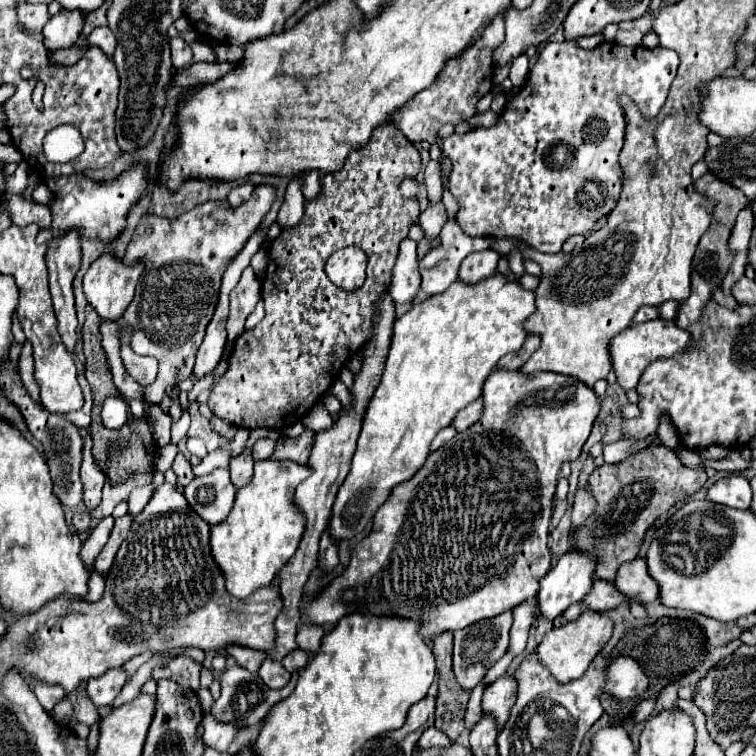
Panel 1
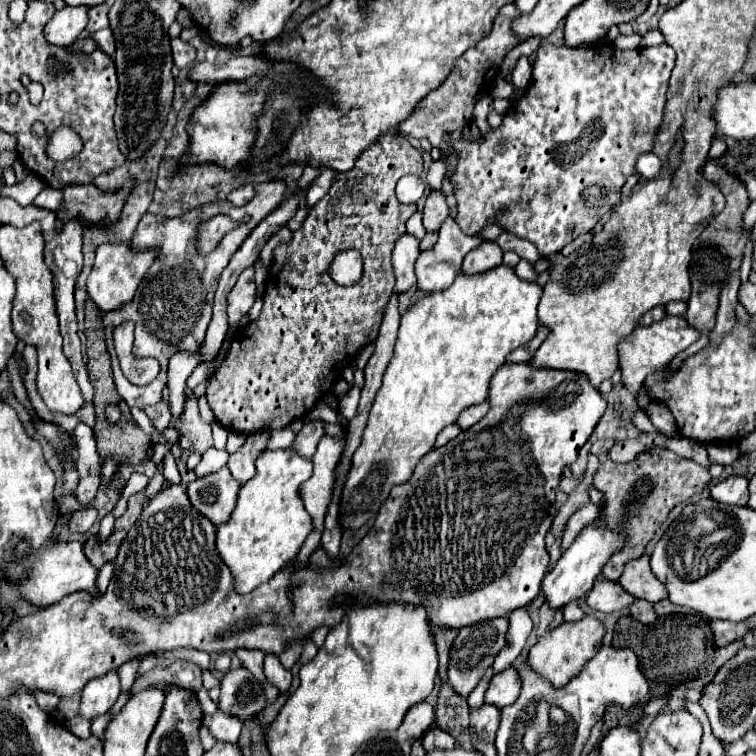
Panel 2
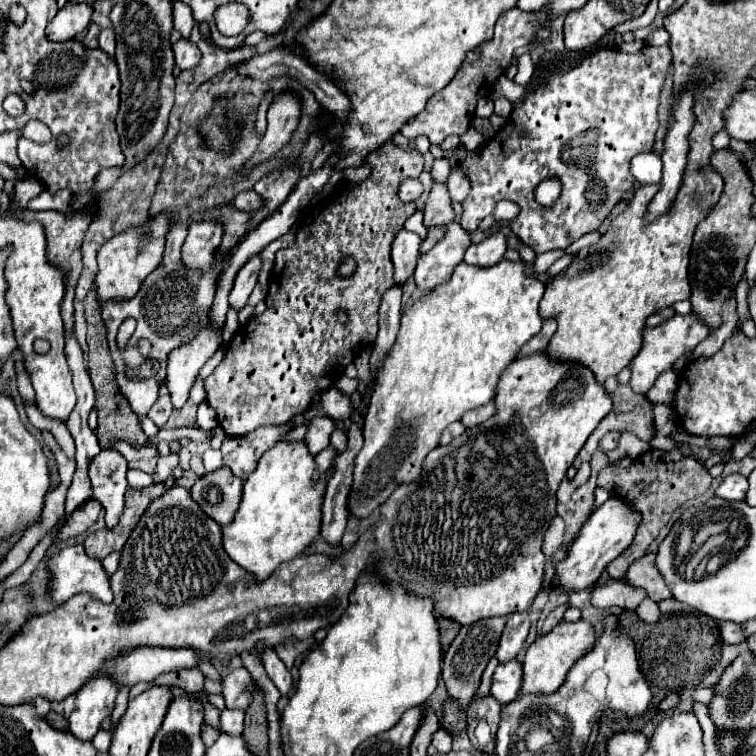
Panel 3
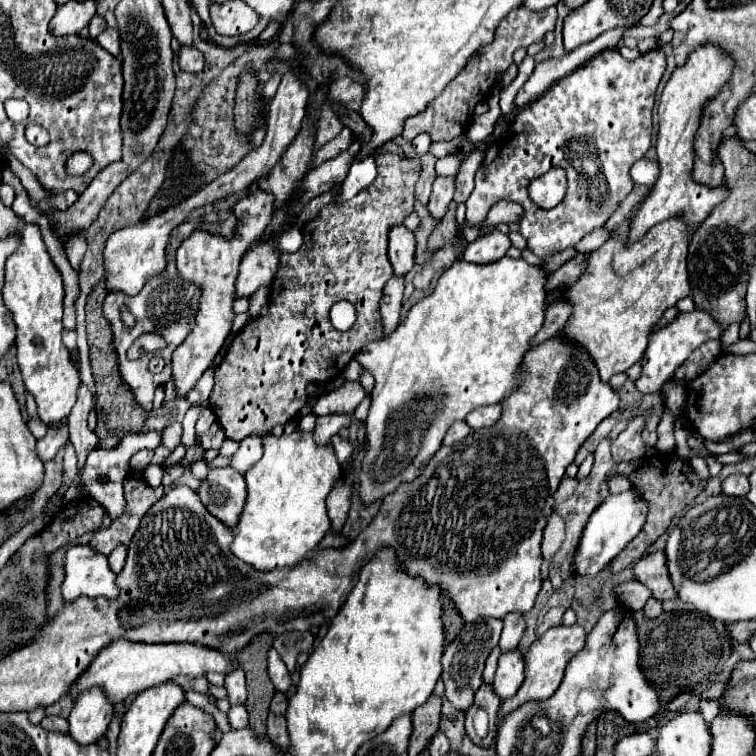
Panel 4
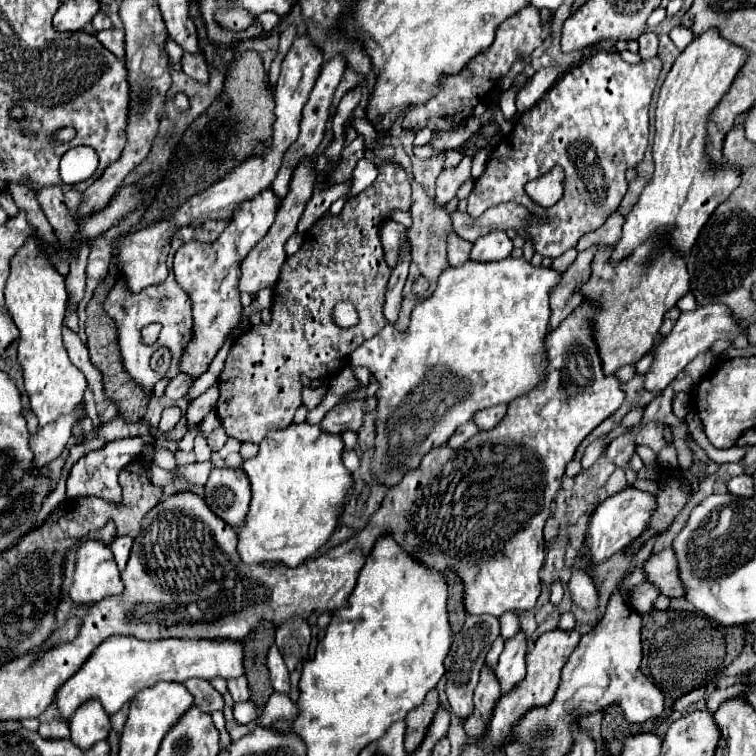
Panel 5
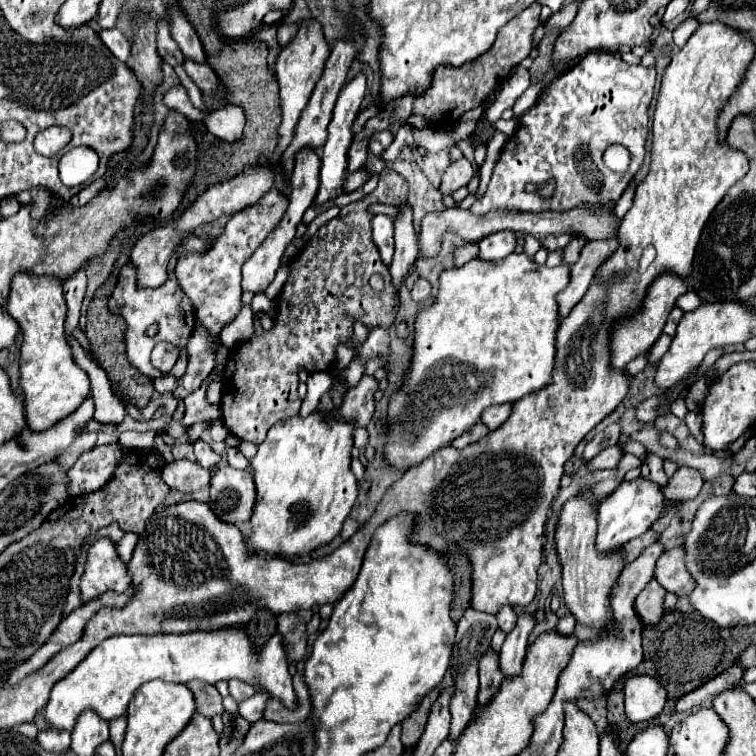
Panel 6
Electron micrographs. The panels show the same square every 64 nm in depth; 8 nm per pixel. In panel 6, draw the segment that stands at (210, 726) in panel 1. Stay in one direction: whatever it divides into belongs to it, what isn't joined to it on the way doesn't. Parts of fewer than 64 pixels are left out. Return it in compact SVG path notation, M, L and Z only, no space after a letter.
M256 692L252 698L244 700L238 704L238 714L248 720L248 722L256 722L262 718L264 714L264 706L266 706L266 700L268 700L268 694L264 692Z

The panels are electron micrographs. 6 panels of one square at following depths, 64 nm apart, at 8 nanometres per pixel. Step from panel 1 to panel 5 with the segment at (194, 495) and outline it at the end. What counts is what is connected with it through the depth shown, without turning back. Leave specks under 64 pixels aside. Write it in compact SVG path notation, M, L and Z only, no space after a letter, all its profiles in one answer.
M212 468L204 488L204 502L218 518L234 528L244 524L244 514L248 514L248 502L252 498L244 470Z

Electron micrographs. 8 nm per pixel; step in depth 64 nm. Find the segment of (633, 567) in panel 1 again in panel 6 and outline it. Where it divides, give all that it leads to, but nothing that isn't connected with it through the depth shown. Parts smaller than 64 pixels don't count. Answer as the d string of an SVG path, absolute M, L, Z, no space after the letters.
M672 548L664 550L656 560L654 578L666 592L674 592L676 596L686 596L692 592L692 578L688 578L688 570L684 570L684 550Z

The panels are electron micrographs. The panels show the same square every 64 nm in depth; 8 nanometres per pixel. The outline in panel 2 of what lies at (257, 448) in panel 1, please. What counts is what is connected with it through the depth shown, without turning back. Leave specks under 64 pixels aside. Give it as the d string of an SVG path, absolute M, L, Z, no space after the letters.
M282 428L282 430L274 430L270 436L270 442L266 444L266 450L280 450L280 448L288 448L294 442L294 432L290 428Z

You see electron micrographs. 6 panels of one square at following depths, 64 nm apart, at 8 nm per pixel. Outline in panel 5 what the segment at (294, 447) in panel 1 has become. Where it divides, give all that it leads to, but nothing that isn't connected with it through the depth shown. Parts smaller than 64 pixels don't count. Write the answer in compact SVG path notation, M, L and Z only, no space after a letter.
M342 400L332 410L326 412L324 420L320 422L320 430L324 430L326 434L340 434L344 430L358 432L362 418L364 418L362 404L364 400L354 400L354 402Z

